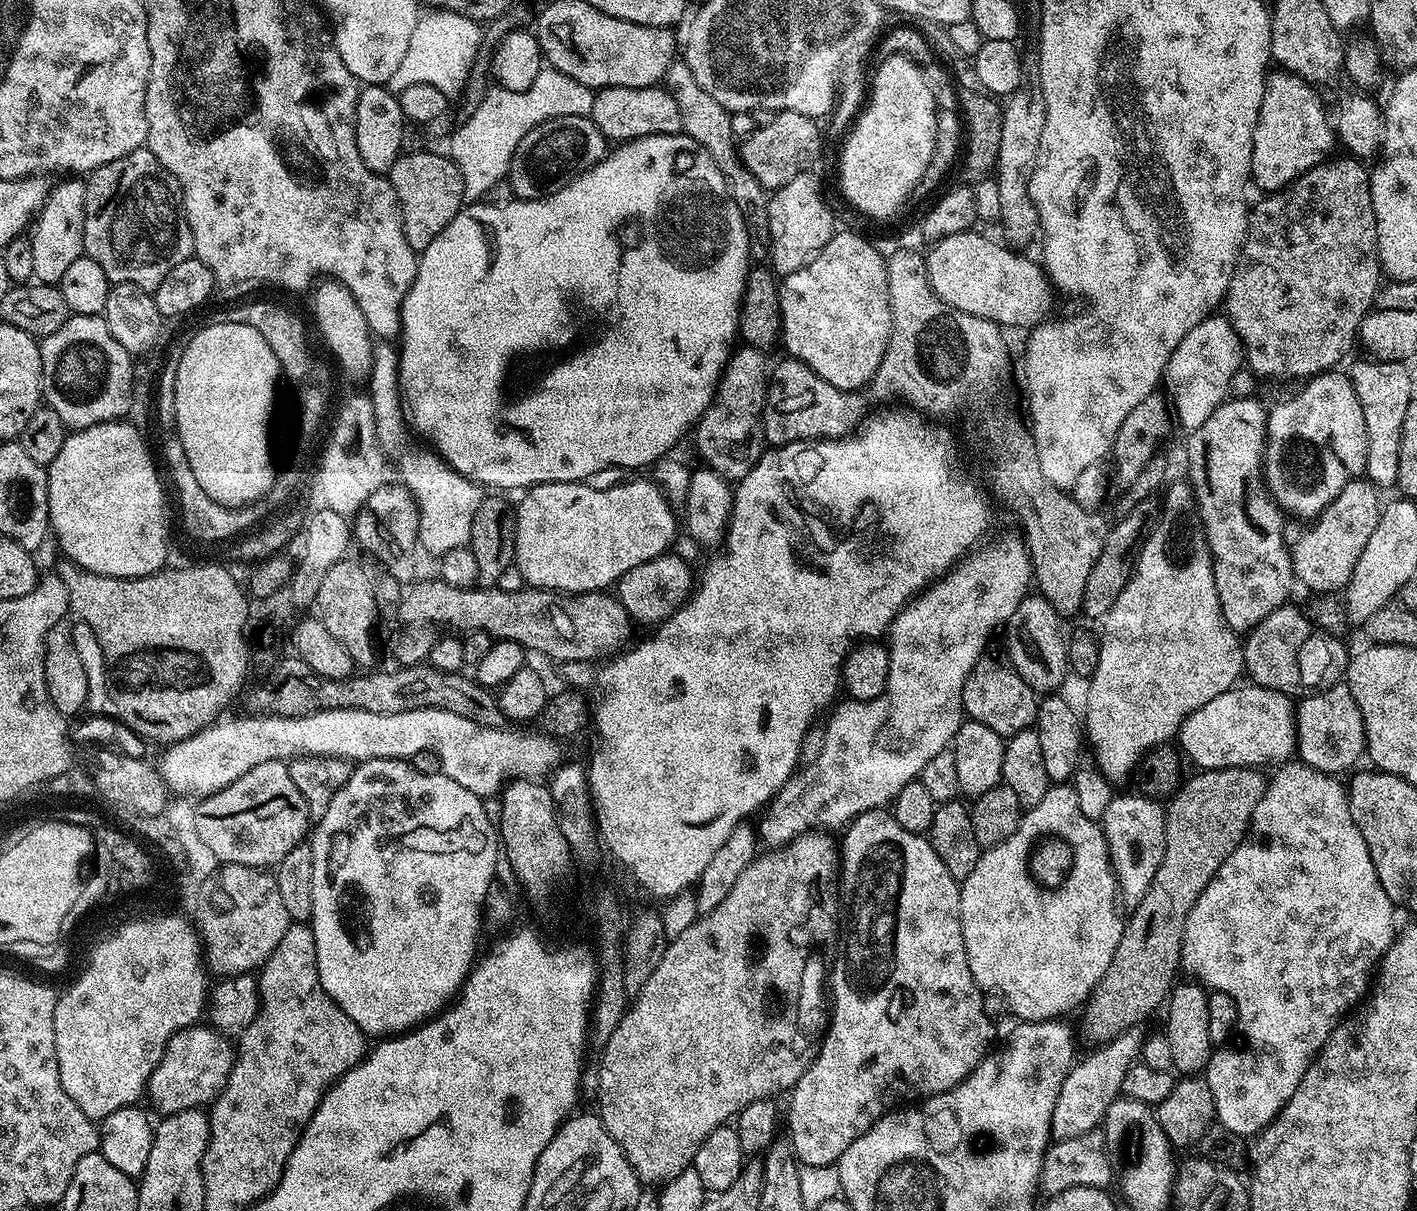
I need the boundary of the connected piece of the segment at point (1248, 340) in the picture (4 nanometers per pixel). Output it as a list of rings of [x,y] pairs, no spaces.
[[[1356,158],[1348,160],[1325,159],[1322,164],[1315,164],[1310,170],[1306,170],[1291,184],[1281,188],[1279,192],[1265,195],[1251,205],[1248,214],[1248,228],[1244,231],[1244,240],[1240,244],[1240,250],[1236,258],[1236,265],[1232,271],[1232,277],[1228,283],[1228,295],[1224,297],[1223,307],[1228,307],[1226,318],[1232,323],[1232,328],[1238,334],[1240,345],[1244,347],[1244,359],[1247,367],[1255,372],[1257,377],[1285,376],[1288,380],[1300,380],[1318,376],[1322,372],[1335,369],[1336,364],[1344,356],[1344,351],[1357,339],[1360,324],[1364,315],[1371,312],[1375,302],[1376,293],[1382,287],[1382,269],[1380,257],[1376,255],[1376,219],[1374,218],[1374,206],[1370,194],[1369,169],[1363,168],[1361,161]]]

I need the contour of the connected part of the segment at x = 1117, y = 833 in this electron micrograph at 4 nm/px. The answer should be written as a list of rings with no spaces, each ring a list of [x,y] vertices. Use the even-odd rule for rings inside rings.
[[[1131,794],[1132,796],[1113,795],[1112,801],[1106,806],[1105,814],[1102,819],[1102,827],[1104,829],[1104,837],[1108,843],[1108,857],[1112,863],[1112,873],[1116,876],[1116,886],[1118,896],[1121,901],[1124,900],[1128,906],[1134,906],[1138,902],[1142,902],[1142,898],[1146,898],[1146,890],[1150,890],[1150,882],[1154,882],[1154,874],[1158,874],[1158,866],[1162,866],[1162,854],[1166,854],[1166,826],[1164,825],[1165,805],[1159,800],[1152,800],[1149,796],[1141,796],[1139,794]]]

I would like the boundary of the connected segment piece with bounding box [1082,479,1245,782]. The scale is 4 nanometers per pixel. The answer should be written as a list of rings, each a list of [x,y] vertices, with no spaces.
[[[1174,480],[1163,493],[1164,505],[1152,533],[1149,536],[1147,533],[1139,545],[1136,568],[1134,564],[1122,594],[1118,594],[1114,606],[1103,617],[1104,633],[1098,636],[1098,666],[1087,681],[1088,697],[1082,707],[1082,727],[1090,752],[1092,748],[1095,765],[1111,782],[1124,780],[1127,776],[1129,779],[1135,773],[1136,763],[1147,752],[1167,745],[1168,739],[1179,733],[1184,717],[1233,688],[1239,681],[1236,679],[1240,672],[1242,676],[1245,671],[1241,637],[1224,621],[1218,602],[1212,555],[1200,517],[1196,515],[1196,497],[1192,495],[1191,483]]]

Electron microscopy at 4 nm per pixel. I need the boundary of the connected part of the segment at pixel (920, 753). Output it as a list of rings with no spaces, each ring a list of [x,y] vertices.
[[[1019,535],[1008,536],[989,548],[983,548],[969,552],[951,572],[929,583],[896,615],[886,640],[888,677],[884,692],[873,700],[849,699],[848,704],[835,707],[828,725],[822,728],[824,740],[816,762],[793,772],[763,809],[764,818],[758,823],[761,845],[768,844],[764,846],[772,850],[782,848],[804,832],[840,830],[863,812],[891,805],[898,790],[917,779],[922,766],[956,739],[956,732],[965,719],[962,690],[966,686],[966,678],[985,655],[984,647],[992,631],[1005,627],[1018,604],[1029,595],[1034,580],[1032,558],[1027,543]]]

